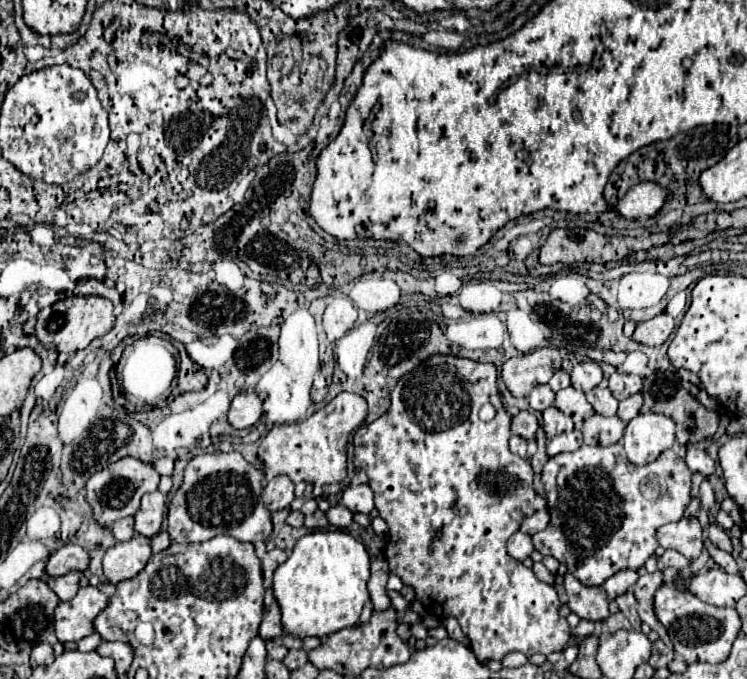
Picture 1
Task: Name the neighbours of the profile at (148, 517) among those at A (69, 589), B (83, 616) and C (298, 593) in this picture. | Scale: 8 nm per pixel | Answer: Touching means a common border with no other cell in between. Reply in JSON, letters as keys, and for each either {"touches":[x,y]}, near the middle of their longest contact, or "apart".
{"A":"apart","B":"apart","C":"apart"}

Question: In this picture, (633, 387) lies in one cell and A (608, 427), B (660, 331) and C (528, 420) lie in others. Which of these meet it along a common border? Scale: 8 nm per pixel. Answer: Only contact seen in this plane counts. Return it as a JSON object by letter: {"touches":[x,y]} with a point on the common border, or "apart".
{"A":"apart","B":"apart","C":"apart"}

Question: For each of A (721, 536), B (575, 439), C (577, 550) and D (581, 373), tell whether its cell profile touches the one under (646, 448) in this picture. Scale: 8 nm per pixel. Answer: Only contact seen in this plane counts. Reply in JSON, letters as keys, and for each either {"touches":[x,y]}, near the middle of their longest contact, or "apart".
{"A":"apart","B":"apart","C":{"touches":[639,464]},"D":"apart"}

